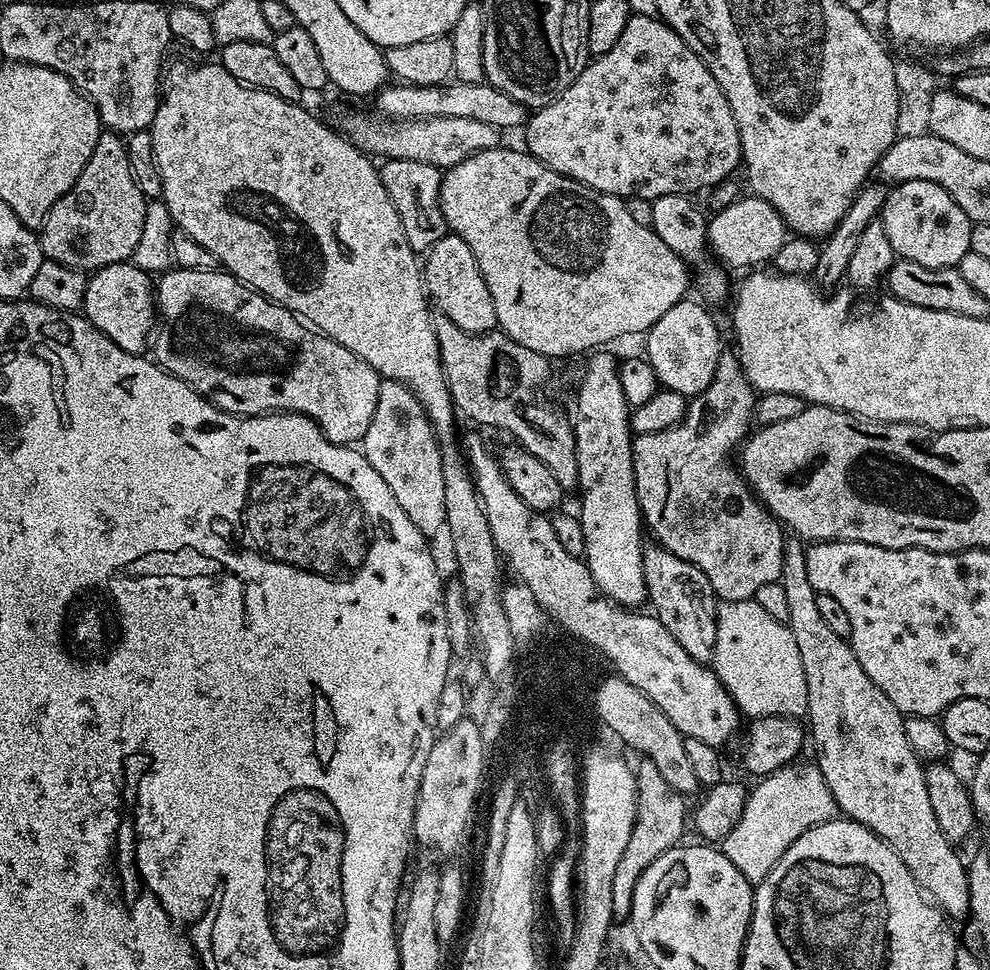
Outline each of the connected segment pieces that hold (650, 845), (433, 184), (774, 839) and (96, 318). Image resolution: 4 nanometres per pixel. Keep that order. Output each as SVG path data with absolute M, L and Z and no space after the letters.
M641 759L639 763L640 765L636 764L634 768L637 784L636 821L630 832L626 850L619 859L611 891L613 914L616 918L631 917L634 886L638 886L638 878L642 878L646 866L650 866L654 858L666 854L666 850L677 847L685 839L684 819L687 816L689 819L690 816L690 808L684 805L685 797L678 790L674 790L674 786L666 782L666 778L662 778L658 766L646 759Z
M384 160L379 169L382 186L386 186L386 194L390 194L394 210L398 210L398 218L402 222L402 230L406 230L410 246L417 254L427 254L443 236L449 235L440 205L441 169L409 160Z
M800 763L780 768L755 781L756 789L748 792L738 826L734 826L722 842L726 858L730 858L748 880L764 880L766 874L774 870L778 858L782 858L782 854L786 854L806 830L837 819L836 799L830 794L830 786L826 786L826 778L815 763Z
M134 262L104 264L87 277L82 314L110 342L122 346L128 354L143 356L158 328L158 305L154 280Z

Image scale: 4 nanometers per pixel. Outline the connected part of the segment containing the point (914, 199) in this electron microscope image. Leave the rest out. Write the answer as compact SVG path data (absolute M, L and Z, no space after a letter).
M907 180L895 185L885 198L882 219L886 238L890 238L890 246L896 252L897 257L910 262L918 262L918 266L955 268L972 246L972 230L974 227L972 221L968 219L966 214L962 214L962 206L958 206L954 202L954 198L950 198L946 194L946 190L942 190L934 182Z

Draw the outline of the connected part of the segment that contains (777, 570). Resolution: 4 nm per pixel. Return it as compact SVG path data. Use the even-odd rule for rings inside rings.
M721 351L710 386L688 400L683 420L672 428L658 430L658 434L636 436L632 441L634 482L643 527L652 531L659 547L698 566L710 578L710 586L721 601L753 599L763 585L779 581L782 576L785 529L756 499L734 463L734 453L753 427L757 399L758 393L744 377L735 351Z

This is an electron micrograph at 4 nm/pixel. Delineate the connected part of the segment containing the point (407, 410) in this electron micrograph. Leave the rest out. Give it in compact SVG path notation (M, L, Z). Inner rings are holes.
M381 379L378 406L374 406L374 418L370 418L370 426L362 441L362 451L370 466L382 474L382 482L390 486L390 494L398 498L398 506L406 510L406 518L410 518L410 522L414 522L414 526L418 526L418 530L426 537L435 538L439 532L441 535L446 528L446 482L442 482L440 445L424 407L406 385L396 380Z

